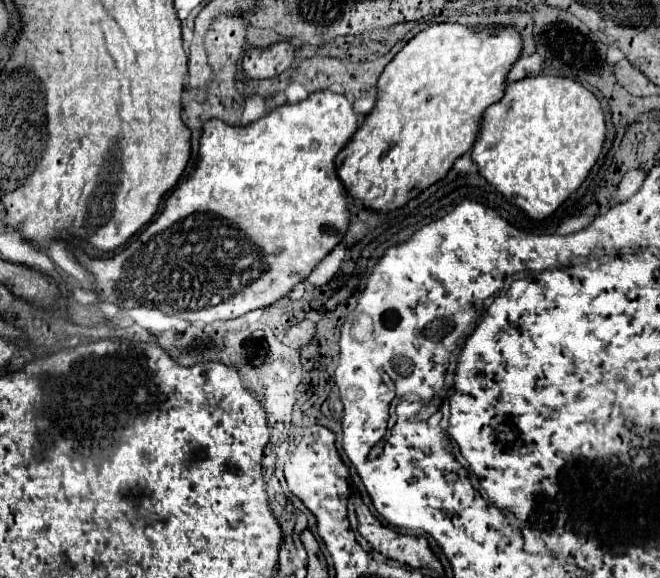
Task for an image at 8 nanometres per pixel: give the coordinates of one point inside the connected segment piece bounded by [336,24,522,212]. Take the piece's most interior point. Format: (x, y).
(431, 97)

